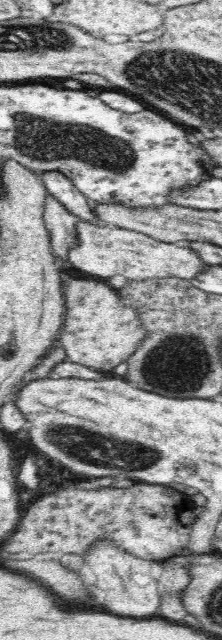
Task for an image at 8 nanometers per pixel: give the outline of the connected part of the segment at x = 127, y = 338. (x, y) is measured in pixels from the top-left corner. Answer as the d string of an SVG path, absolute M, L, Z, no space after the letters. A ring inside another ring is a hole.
M77 278L65 282L67 318L57 338L61 341L67 360L95 370L113 370L119 362L126 362L137 350L137 346L145 338L145 326L131 307L123 304L122 298L117 298L115 294L118 291L107 282Z

